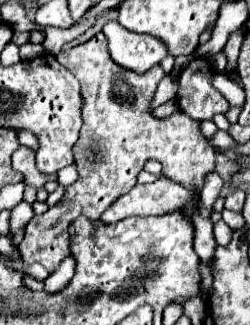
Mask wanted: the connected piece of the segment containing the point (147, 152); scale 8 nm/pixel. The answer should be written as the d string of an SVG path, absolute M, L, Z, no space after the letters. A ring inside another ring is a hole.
M103 32L85 44L59 52L57 60L81 84L83 126L79 140L73 146L79 178L65 190L63 200L55 208L27 224L27 232L21 242L23 262L39 262L49 270L51 266L59 266L59 262L69 256L69 224L81 214L99 218L105 208L125 194L125 190L131 190L137 184L137 176L147 160L159 160L167 178L195 192L201 192L205 176L215 168L215 150L199 132L197 120L189 118L185 112L175 112L165 120L157 120L149 112L149 102L153 100L157 84L165 76L159 64L145 74L133 74L131 70L109 62ZM115 100L129 100L129 104Z

